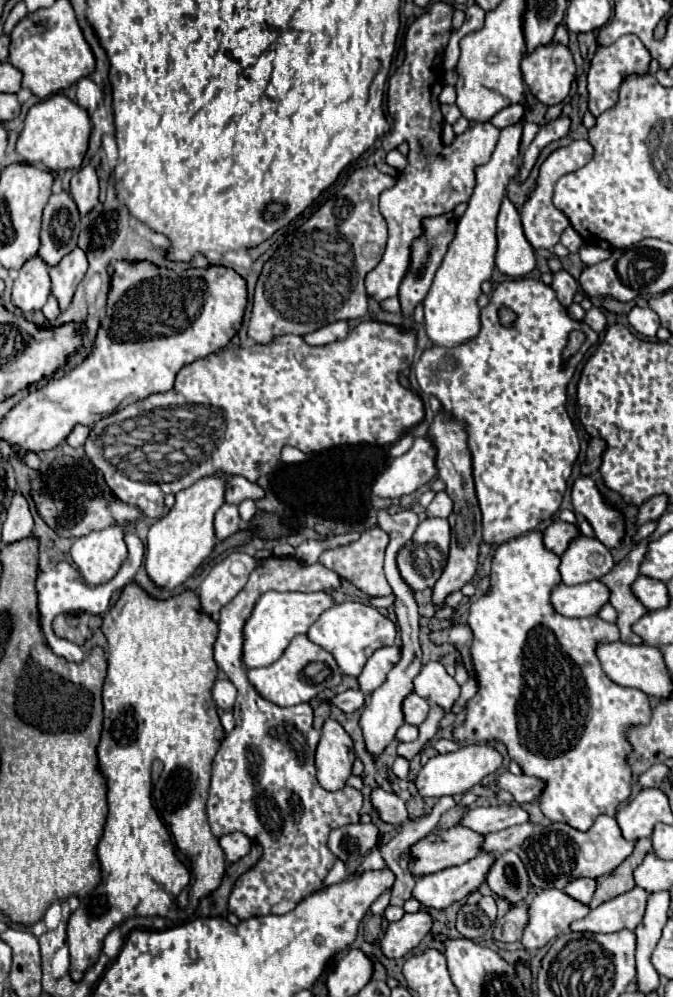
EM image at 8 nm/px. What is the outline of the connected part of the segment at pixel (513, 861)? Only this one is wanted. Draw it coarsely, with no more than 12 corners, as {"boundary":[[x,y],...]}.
{"boundary":[[497,856],[487,874],[495,896],[511,906],[531,886],[521,858]]}

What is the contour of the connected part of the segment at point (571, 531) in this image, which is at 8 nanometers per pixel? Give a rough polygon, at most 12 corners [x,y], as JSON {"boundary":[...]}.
{"boundary":[[557,518],[543,530],[543,542],[561,556],[579,532]]}

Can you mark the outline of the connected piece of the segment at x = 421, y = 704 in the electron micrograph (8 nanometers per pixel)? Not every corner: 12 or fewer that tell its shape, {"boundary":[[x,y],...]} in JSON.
{"boundary":[[409,694],[403,702],[405,722],[421,726],[427,720],[429,702]]}

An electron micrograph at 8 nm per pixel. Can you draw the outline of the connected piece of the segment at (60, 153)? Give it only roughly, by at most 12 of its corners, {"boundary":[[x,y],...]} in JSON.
{"boundary":[[59,92],[29,110],[17,152],[51,172],[79,168],[87,110]]}

